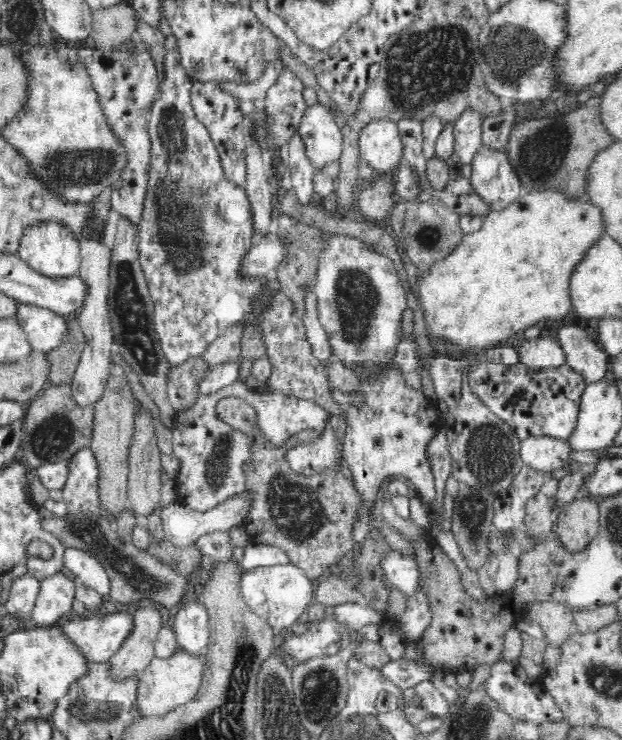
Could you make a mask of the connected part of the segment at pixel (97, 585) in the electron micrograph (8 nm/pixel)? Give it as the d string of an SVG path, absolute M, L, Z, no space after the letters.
M65 547L64 566L75 574L77 583L92 587L101 595L107 594L107 572L93 553L78 547Z

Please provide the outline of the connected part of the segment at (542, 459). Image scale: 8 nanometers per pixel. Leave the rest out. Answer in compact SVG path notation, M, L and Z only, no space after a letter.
M546 435L528 437L519 442L523 464L545 475L558 468L568 467L570 445Z

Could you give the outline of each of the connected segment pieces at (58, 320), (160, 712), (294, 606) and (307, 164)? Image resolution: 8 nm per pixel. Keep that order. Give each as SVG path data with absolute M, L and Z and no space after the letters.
M21 303L16 319L27 334L28 342L35 352L46 356L68 342L70 322L65 315Z
M184 651L171 658L155 657L138 678L136 686L136 714L142 718L162 718L176 708L190 703L198 692L202 676L203 659L194 659Z
M290 564L245 570L239 582L239 589L254 614L263 619L274 631L285 635L289 625L311 606L316 585L317 582L307 577L302 569Z
M298 130L292 134L287 160L291 169L292 177L290 182L295 197L308 205L311 195L315 191L313 182L319 170L310 161L305 143Z

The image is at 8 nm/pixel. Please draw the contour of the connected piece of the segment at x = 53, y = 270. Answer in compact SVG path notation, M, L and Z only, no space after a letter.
M55 222L30 226L24 234L18 256L31 270L46 277L61 278L79 275L81 272L81 246L72 233Z

